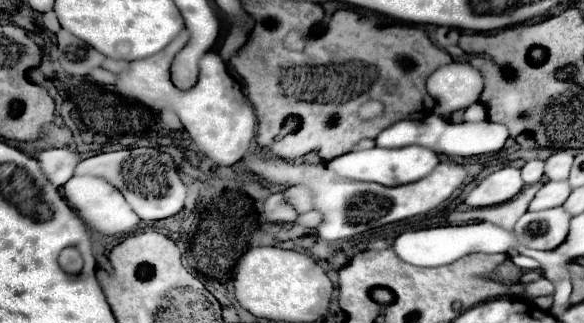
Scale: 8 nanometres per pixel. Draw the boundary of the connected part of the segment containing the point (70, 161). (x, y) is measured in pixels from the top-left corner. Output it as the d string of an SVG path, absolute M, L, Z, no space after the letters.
M47 149L47 151L37 153L37 159L47 179L57 187L65 185L75 175L75 167L81 161L79 153L69 151L69 149Z

